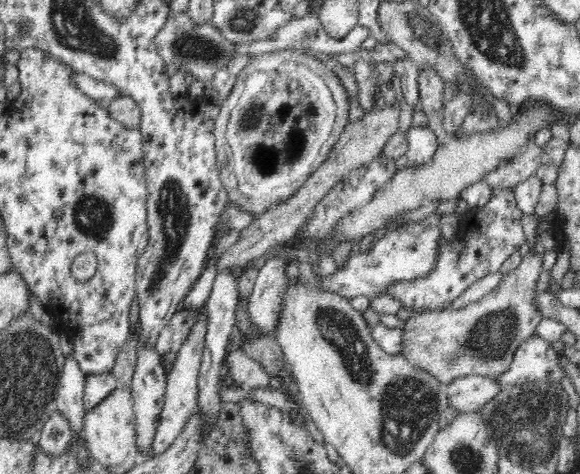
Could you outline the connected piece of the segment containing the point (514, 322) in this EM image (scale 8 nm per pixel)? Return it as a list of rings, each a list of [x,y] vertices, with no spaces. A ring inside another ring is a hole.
[[[528,252],[519,266],[503,274],[500,284],[489,294],[460,309],[442,309],[415,313],[404,320],[402,357],[413,367],[425,370],[443,386],[470,374],[495,380],[509,370],[515,350],[534,334],[542,319],[536,305],[536,280],[542,269],[542,257]]]

